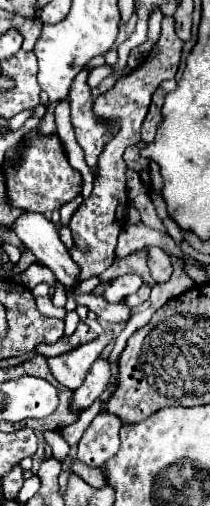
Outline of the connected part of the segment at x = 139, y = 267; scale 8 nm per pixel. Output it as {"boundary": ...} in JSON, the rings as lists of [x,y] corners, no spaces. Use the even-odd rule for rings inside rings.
{"boundary":[[[139,249],[123,259],[115,259],[113,265],[101,273],[101,281],[109,281],[109,279],[117,279],[125,273],[149,273],[149,267],[147,267],[147,251],[145,249]]]}

